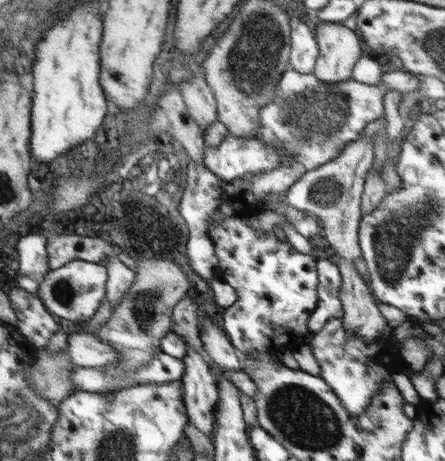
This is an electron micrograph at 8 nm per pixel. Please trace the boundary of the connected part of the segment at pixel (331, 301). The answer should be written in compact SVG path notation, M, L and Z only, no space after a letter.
M324 257L315 260L319 282L316 294L319 303L308 319L308 331L311 334L317 333L330 320L344 317L344 304L341 304L338 296L338 288L341 284L338 268Z

